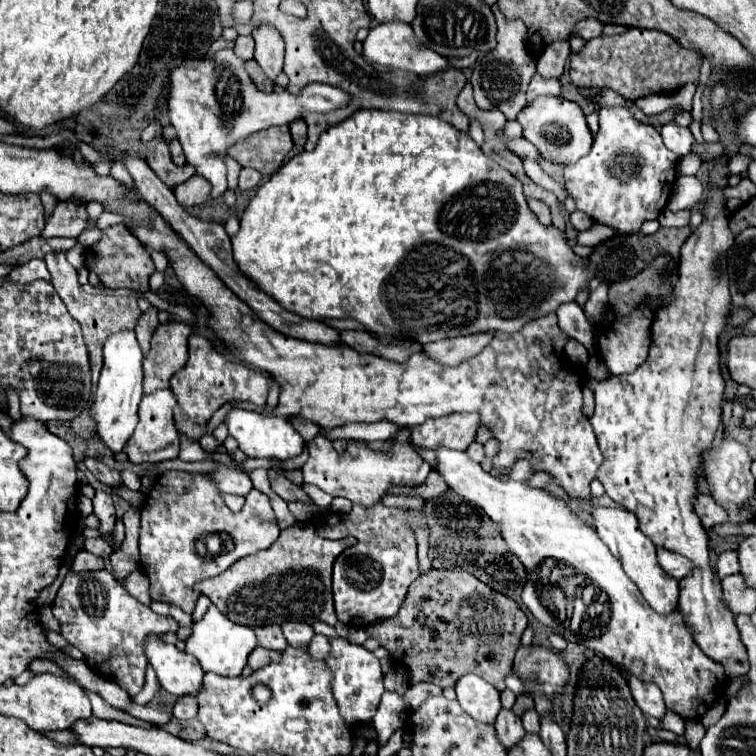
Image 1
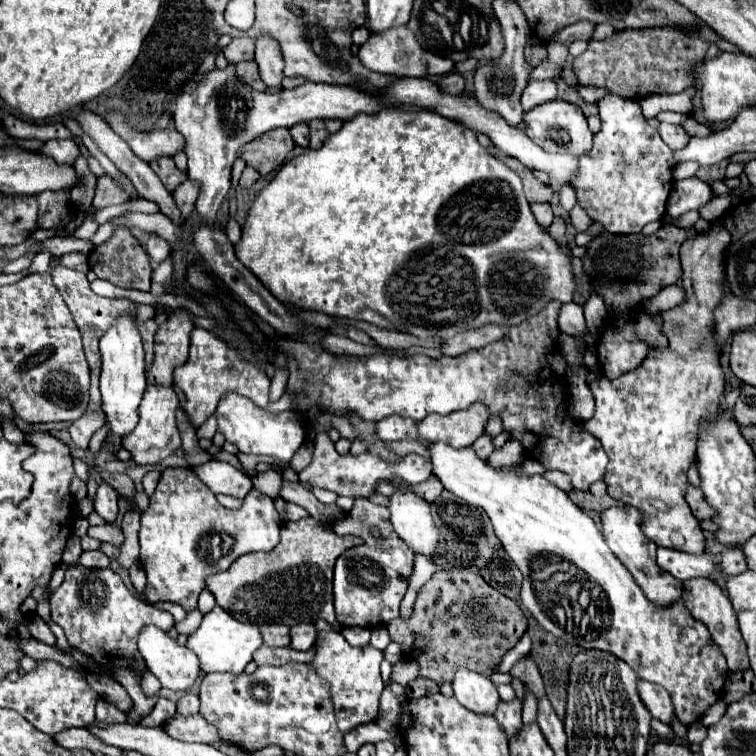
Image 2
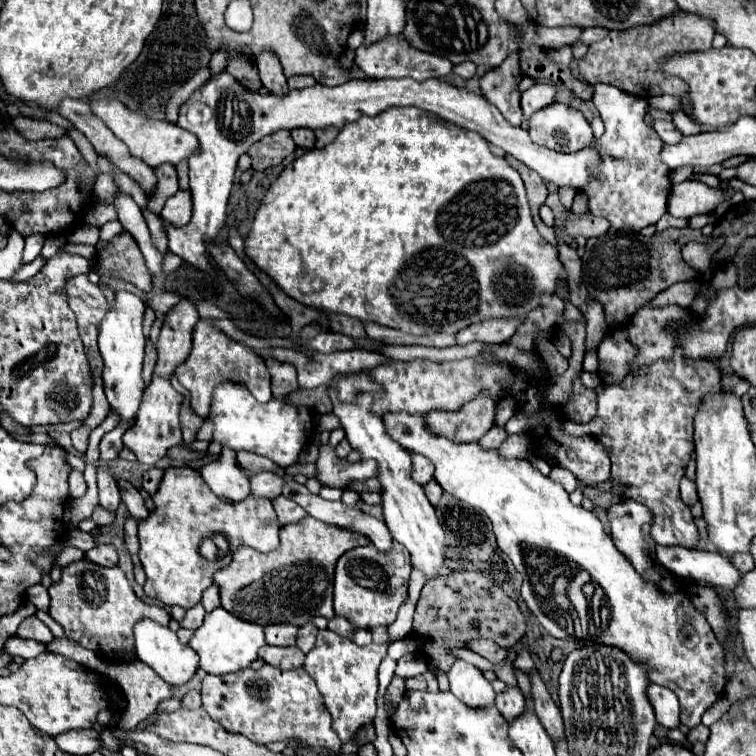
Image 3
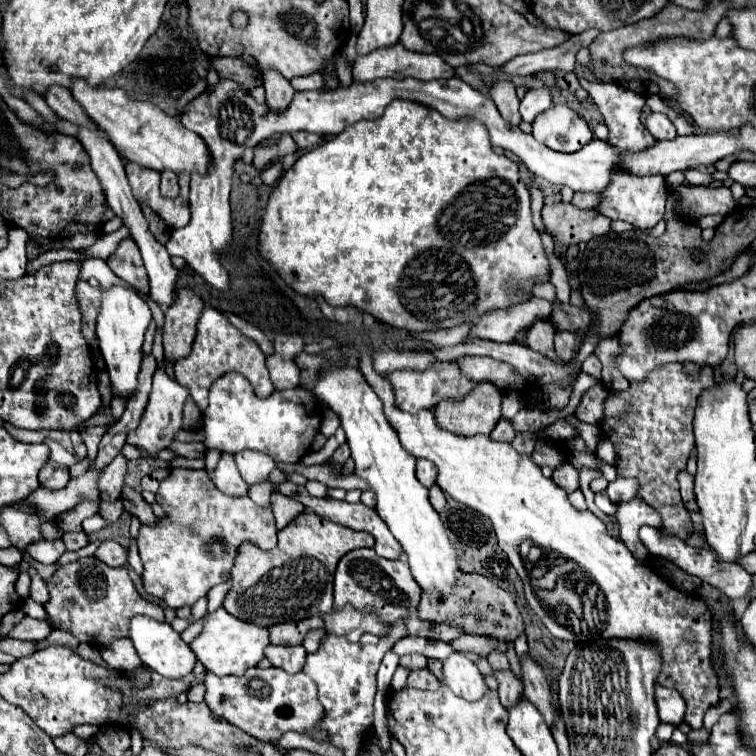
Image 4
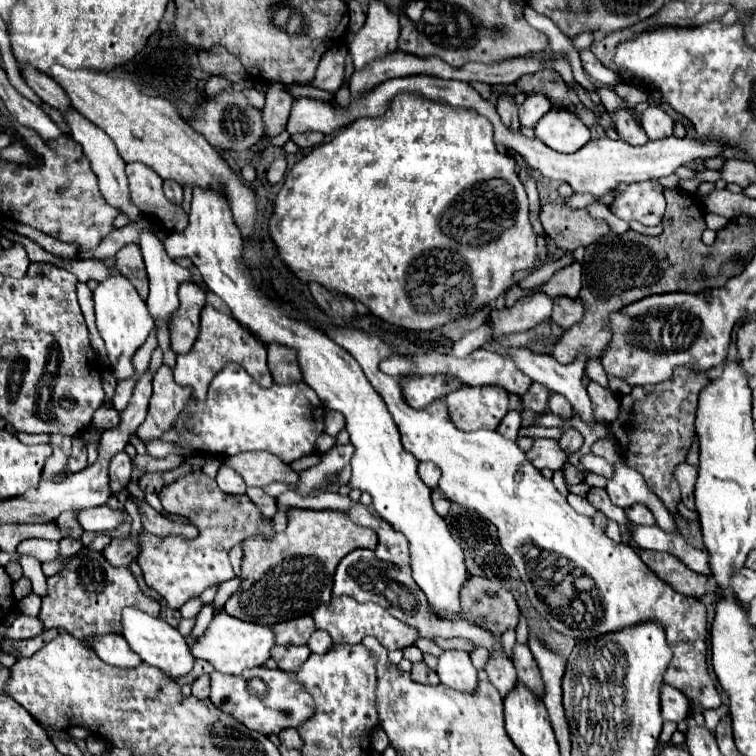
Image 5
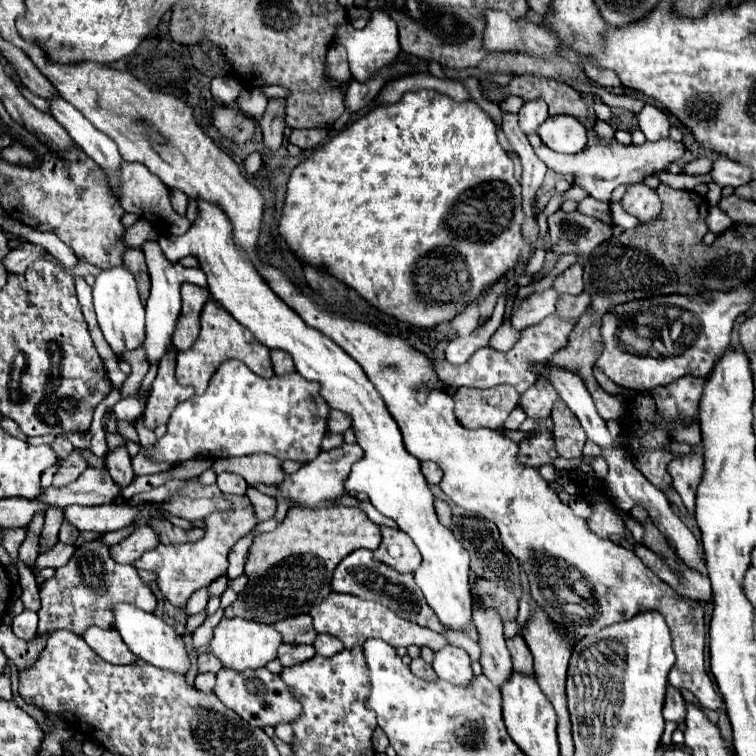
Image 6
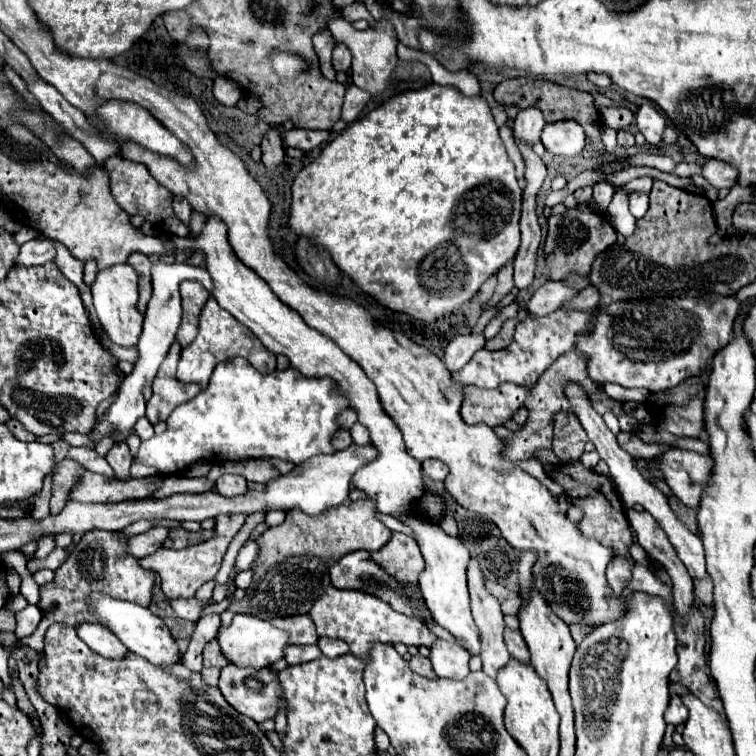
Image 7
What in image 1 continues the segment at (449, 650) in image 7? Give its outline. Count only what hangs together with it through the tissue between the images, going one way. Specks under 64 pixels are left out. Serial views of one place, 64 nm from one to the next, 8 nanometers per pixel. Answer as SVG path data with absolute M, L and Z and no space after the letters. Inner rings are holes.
M468 674L456 684L456 694L466 714L470 714L478 722L494 724L500 712L500 692L496 692L492 684L488 684L480 676Z

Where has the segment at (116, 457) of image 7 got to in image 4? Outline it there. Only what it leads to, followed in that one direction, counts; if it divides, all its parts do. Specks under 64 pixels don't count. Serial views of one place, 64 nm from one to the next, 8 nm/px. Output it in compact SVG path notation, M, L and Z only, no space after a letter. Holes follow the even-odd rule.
M118 454L102 472L100 472L100 480L98 480L98 488L100 488L100 498L102 500L118 500L122 486L124 486L124 476L126 476L126 458L122 454Z

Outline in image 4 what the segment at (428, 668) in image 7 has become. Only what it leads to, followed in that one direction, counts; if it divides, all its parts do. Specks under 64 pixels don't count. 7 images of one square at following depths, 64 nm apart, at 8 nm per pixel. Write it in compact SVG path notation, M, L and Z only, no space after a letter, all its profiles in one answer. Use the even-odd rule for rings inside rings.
M424 668L424 670L410 672L408 686L420 688L420 690L438 690L440 688L440 682L438 682L438 678L428 668Z

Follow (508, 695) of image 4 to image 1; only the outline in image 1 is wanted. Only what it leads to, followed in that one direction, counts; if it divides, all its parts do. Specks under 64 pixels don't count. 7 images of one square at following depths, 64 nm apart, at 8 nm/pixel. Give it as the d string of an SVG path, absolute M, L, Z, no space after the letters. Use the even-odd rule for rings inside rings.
M502 710L500 716L496 718L494 728L496 728L496 738L506 750L512 750L518 742L522 742L526 734L520 724L520 718L512 710Z

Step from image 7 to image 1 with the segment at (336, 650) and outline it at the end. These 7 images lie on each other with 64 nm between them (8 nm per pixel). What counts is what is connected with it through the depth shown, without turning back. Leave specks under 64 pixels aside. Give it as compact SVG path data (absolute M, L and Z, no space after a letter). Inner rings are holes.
M284 622L282 632L284 632L284 638L288 640L290 646L304 646L314 636L312 626L308 626L304 622Z

